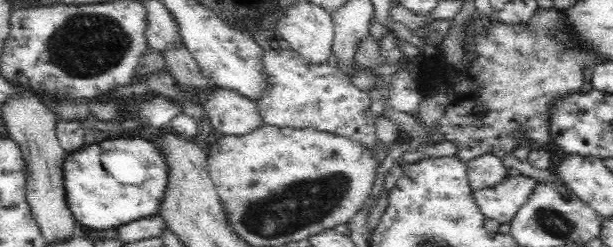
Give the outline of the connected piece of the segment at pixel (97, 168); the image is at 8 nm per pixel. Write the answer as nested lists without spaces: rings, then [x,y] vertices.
[[[112,138],[85,144],[79,152],[67,154],[63,169],[67,205],[76,222],[99,231],[159,216],[163,196],[170,184],[165,153],[157,143],[145,138]]]

